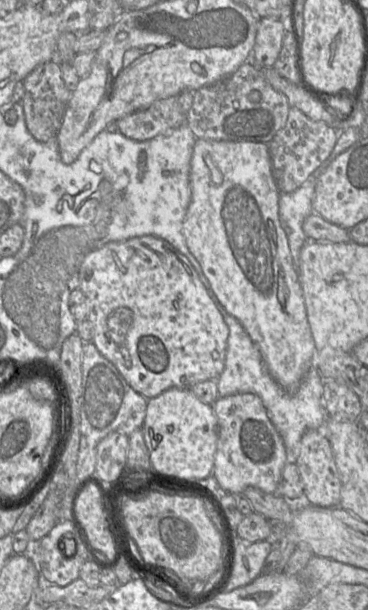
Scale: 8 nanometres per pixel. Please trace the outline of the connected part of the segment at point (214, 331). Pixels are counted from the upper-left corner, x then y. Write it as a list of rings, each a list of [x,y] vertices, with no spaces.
[[[145,235],[109,242],[89,252],[79,267],[78,288],[88,299],[87,320],[93,327],[93,344],[146,399],[170,388],[191,388],[202,381],[217,380],[223,372],[228,326],[193,266],[166,241]]]

